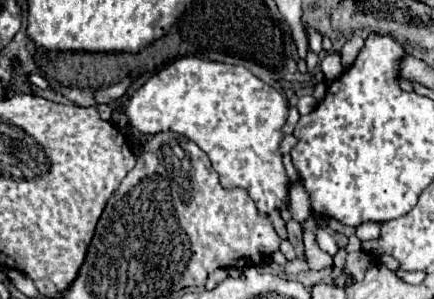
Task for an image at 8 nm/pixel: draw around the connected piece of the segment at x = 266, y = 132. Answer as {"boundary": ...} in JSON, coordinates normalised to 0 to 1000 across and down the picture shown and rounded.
{"boundary":[[[422,191],[389,211],[353,258],[343,258],[343,271],[320,304],[311,304],[297,338],[274,331],[265,358],[274,351],[283,351],[297,411],[325,445],[353,452],[371,438],[399,438],[431,452],[440,472],[449,472],[482,518],[491,565],[509,592],[509,619],[518,632],[541,632],[541,625],[569,632],[601,719],[620,719],[629,699],[647,699],[647,679],[666,652],[666,599],[652,559],[652,525],[643,512],[643,478],[652,465],[647,425],[661,405],[666,365],[657,324],[624,284],[592,264],[574,231],[555,217]]]}

